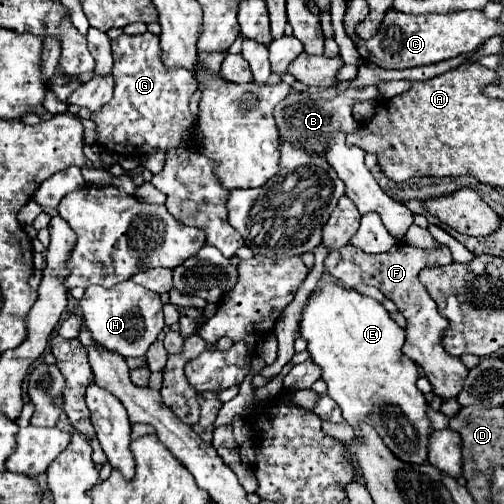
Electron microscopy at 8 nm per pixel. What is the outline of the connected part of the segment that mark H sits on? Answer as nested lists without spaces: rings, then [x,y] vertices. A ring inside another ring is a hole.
[[[124,281],[112,289],[100,285],[90,285],[80,299],[80,309],[84,323],[92,331],[92,337],[106,349],[120,353],[122,357],[140,357],[156,341],[158,333],[164,329],[162,301],[160,295],[136,285],[134,281]]]

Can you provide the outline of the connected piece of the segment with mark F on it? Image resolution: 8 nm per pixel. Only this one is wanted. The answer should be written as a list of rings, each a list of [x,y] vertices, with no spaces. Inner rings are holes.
[[[352,245],[342,247],[340,251],[332,251],[326,259],[324,259],[324,267],[326,271],[336,277],[338,281],[342,281],[346,287],[354,287],[354,285],[374,285],[378,287],[386,299],[394,301],[394,305],[398,307],[398,311],[406,317],[406,343],[402,347],[402,353],[408,355],[412,361],[416,361],[428,381],[434,387],[434,393],[438,397],[442,397],[444,401],[454,399],[462,385],[464,379],[468,375],[468,369],[464,367],[464,363],[456,357],[450,357],[444,347],[440,345],[442,339],[442,331],[444,327],[448,327],[448,321],[438,313],[438,307],[434,303],[434,299],[426,293],[424,285],[418,279],[420,269],[424,267],[440,267],[452,263],[452,255],[448,247],[440,247],[440,249],[418,249],[418,247],[394,247],[388,253],[378,253],[378,255],[368,255]]]

